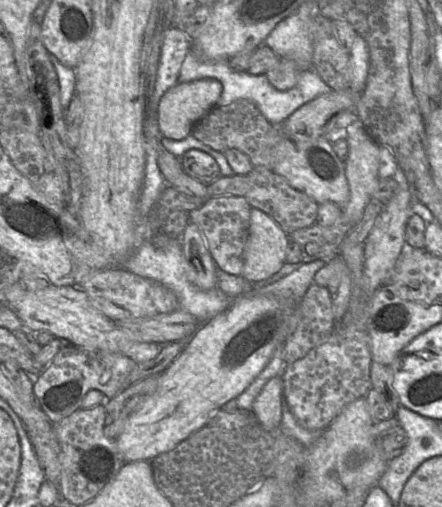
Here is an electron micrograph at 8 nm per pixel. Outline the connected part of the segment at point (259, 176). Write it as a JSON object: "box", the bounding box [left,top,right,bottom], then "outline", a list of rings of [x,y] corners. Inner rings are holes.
{"box":[244,167,319,233],"outline":[[[253,167],[247,176],[250,179],[250,190],[244,197],[251,208],[272,217],[286,233],[315,224],[319,204],[304,192],[293,188],[282,176],[265,167]]]}

